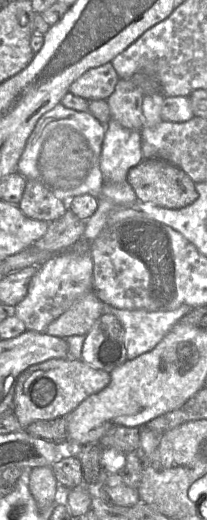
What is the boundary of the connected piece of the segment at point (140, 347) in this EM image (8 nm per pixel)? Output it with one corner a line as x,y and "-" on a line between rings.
185,304
169,311
128,310
106,306
106,312
115,315
124,329
128,360
151,351
191,309

